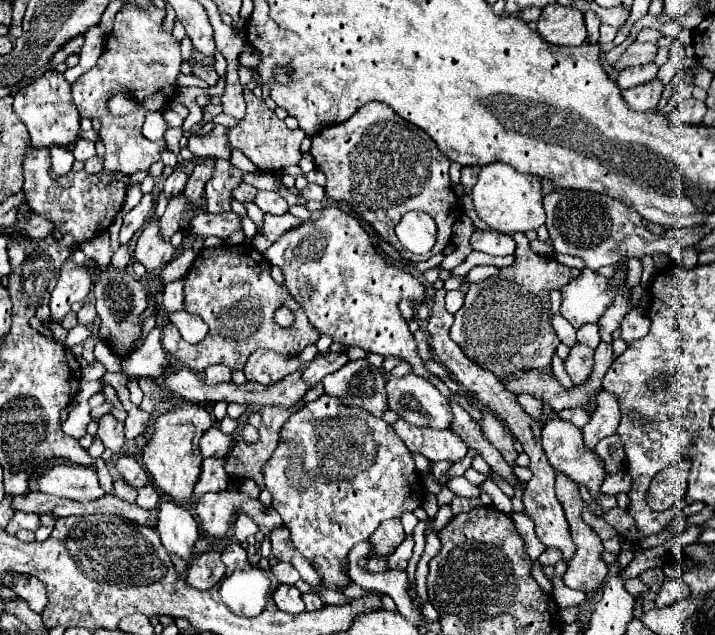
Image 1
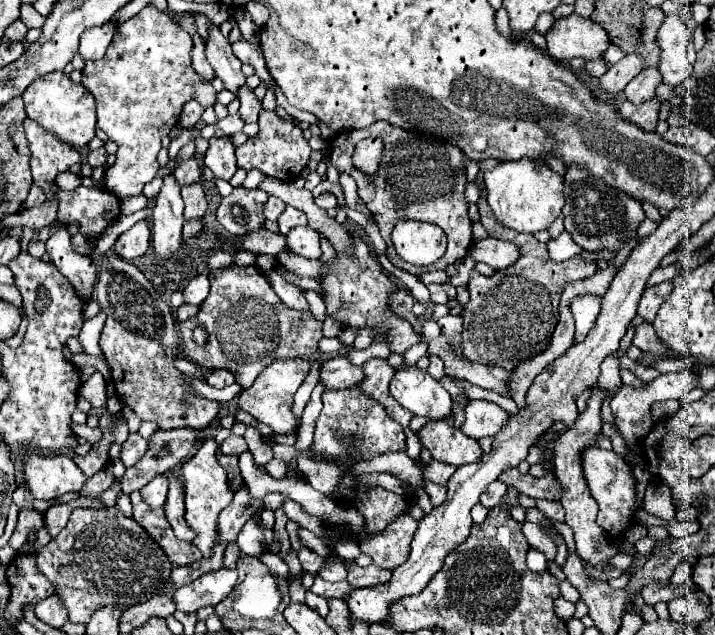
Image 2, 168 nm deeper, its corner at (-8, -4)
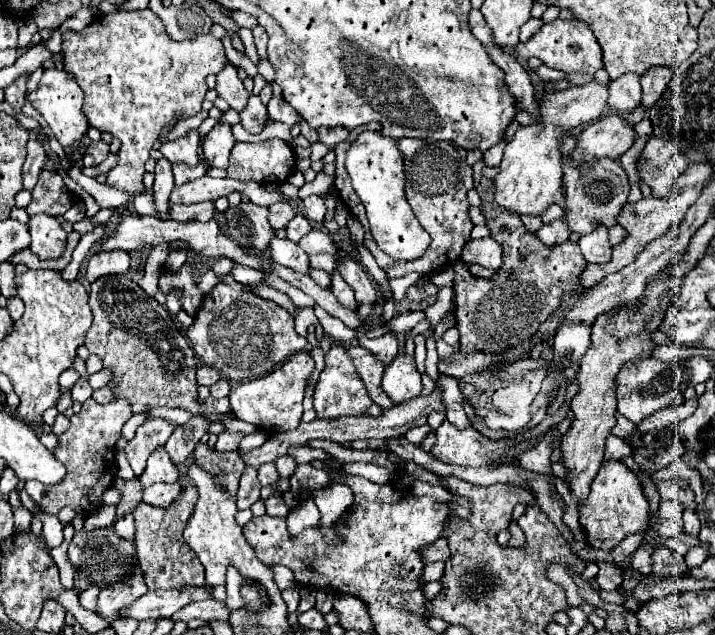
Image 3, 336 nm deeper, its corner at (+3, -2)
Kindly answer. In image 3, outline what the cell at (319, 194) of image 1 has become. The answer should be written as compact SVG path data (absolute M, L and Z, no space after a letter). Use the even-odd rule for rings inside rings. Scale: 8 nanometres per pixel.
M311 195L307 199L303 199L303 205L305 205L305 211L307 211L307 219L311 223L317 223L321 225L325 221L325 205L323 205L323 199L317 197L317 195Z

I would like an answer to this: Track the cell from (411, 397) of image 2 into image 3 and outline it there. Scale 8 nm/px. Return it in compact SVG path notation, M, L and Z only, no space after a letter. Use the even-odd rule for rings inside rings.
M397 355L383 373L383 391L395 401L405 403L421 393L421 375L411 355Z

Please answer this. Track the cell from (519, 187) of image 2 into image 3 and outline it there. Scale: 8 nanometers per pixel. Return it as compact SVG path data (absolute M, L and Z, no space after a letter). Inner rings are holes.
M595 81L581 87L543 93L539 99L539 121L529 127L519 127L513 135L513 141L505 145L505 155L499 165L501 173L495 177L495 201L519 215L541 215L551 203L563 205L561 137L579 125L599 119L605 109L605 101L607 85L599 85Z

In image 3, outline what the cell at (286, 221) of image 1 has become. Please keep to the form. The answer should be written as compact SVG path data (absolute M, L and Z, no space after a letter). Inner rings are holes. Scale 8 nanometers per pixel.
M313 229L311 233L307 233L299 241L299 245L303 247L303 251L307 251L313 269L323 269L329 275L333 275L337 271L337 251L339 251L339 247L335 245L335 241L331 239L329 233L325 233L321 229Z

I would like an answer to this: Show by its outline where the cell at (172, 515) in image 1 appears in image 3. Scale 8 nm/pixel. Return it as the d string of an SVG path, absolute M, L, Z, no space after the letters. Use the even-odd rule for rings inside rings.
M161 445L149 455L147 469L139 479L145 487L149 487L153 483L175 483L177 477L179 477L179 471L175 463L169 459L169 453L165 451L165 447Z

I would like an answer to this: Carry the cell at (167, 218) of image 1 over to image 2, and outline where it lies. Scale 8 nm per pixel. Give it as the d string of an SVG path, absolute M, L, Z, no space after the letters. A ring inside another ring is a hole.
M200 183L194 185L186 185L182 189L182 199L184 199L184 221L192 221L192 219L200 219L206 211L206 195Z

